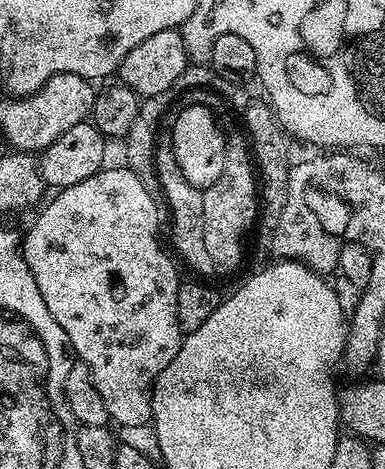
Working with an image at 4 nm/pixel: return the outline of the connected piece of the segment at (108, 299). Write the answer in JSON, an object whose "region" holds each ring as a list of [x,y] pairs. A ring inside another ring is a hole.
{"region":[[[106,166],[83,182],[70,188],[60,189],[54,196],[57,197],[49,205],[46,203],[36,213],[38,216],[34,218],[33,225],[26,230],[25,236],[23,232],[23,239],[19,244],[21,253],[24,254],[27,266],[35,278],[35,286],[39,286],[39,294],[43,294],[43,302],[47,302],[47,310],[51,310],[51,318],[55,318],[55,322],[59,322],[59,326],[63,326],[63,334],[72,355],[91,370],[95,390],[99,390],[99,395],[103,397],[110,421],[117,426],[149,424],[153,418],[153,387],[159,374],[163,374],[163,370],[167,370],[171,358],[175,358],[183,339],[179,318],[175,314],[179,277],[177,277],[177,268],[173,265],[172,258],[165,253],[165,248],[161,245],[160,238],[157,237],[159,208],[151,198],[151,194],[147,194],[143,182],[139,182],[139,178],[135,178],[135,174],[131,174],[131,170],[124,166],[118,166],[118,168]]]}

